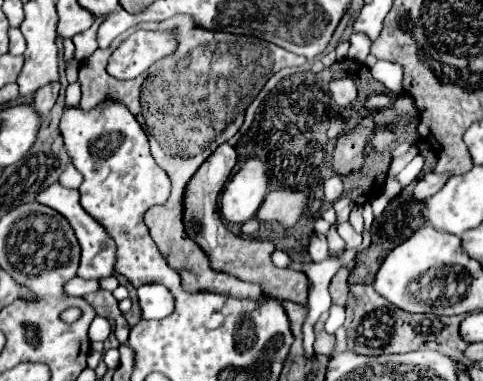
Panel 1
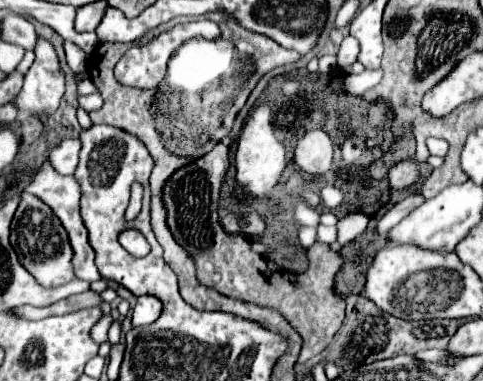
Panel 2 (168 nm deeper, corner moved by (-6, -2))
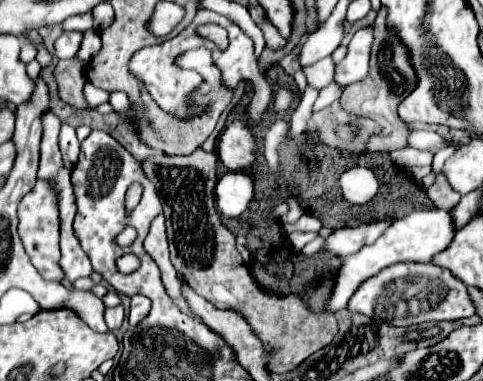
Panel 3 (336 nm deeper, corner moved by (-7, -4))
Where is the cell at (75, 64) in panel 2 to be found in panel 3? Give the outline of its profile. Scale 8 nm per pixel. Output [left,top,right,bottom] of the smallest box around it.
[55,31,83,59]

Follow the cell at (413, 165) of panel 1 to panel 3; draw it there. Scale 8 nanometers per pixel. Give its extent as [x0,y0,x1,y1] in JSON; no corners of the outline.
[432,146,457,173]

